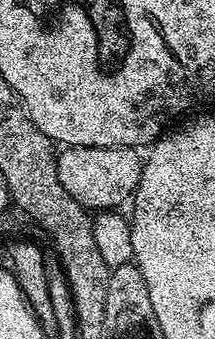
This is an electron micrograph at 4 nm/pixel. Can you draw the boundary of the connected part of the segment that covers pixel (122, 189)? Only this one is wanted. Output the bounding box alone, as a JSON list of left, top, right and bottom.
[58,146,143,212]

